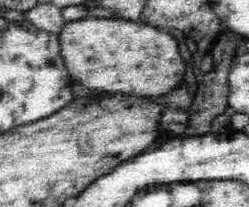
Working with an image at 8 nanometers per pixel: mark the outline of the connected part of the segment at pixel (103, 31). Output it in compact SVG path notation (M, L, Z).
M86 17L66 22L58 38L71 77L89 89L159 97L177 89L185 75L186 64L179 55L178 41L169 31L147 23Z

